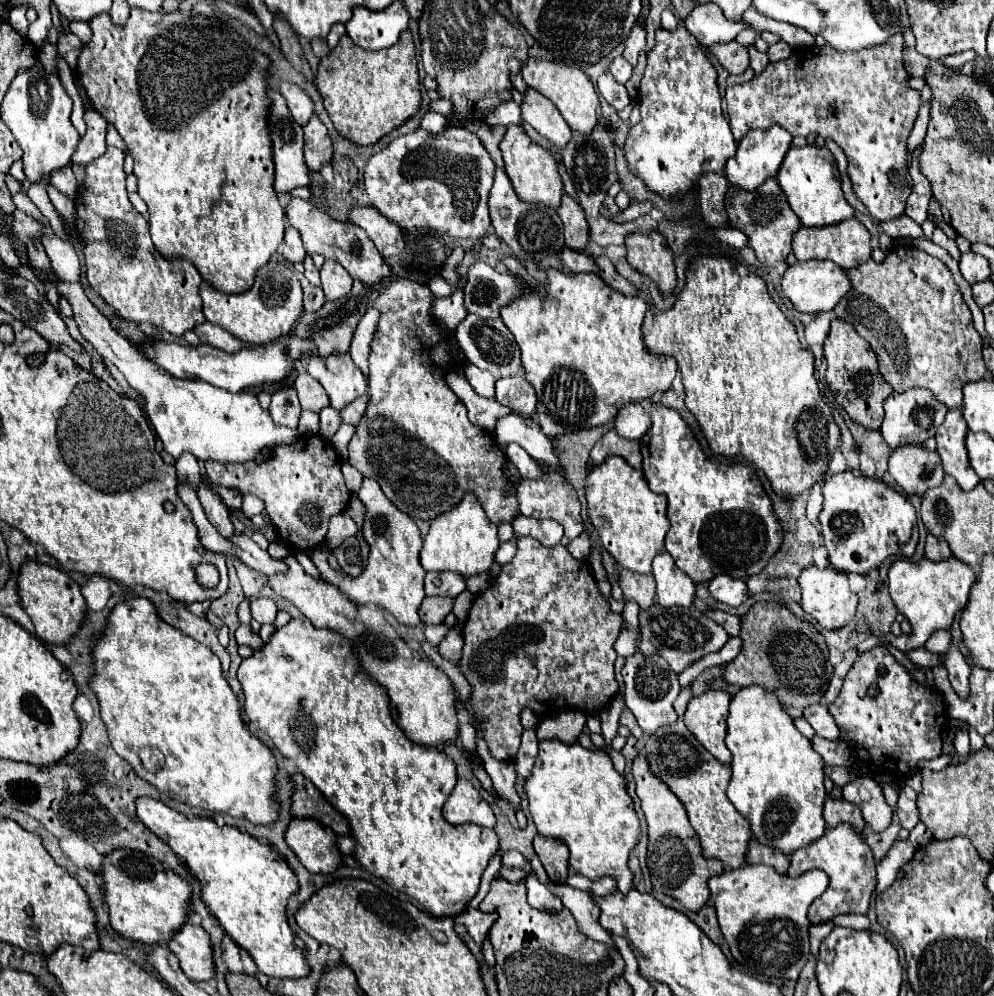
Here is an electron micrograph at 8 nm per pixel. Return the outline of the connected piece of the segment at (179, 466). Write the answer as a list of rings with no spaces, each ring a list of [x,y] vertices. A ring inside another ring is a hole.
[[[182,455],[176,461],[176,477],[186,479],[186,483],[194,491],[198,491],[200,481],[202,481],[202,473],[200,473],[200,467],[198,467],[198,461],[194,459],[194,455]]]

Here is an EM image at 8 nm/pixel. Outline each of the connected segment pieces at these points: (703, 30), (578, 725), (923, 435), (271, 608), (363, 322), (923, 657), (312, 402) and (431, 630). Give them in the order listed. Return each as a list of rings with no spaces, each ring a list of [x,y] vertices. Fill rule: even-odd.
[[[714,3],[696,5],[682,23],[688,29],[688,33],[694,35],[704,47],[710,47],[714,43],[728,43],[740,31],[750,29],[750,25],[744,21],[734,23],[724,19],[720,7],[716,7]]]
[[[580,709],[560,711],[536,725],[538,741],[558,739],[562,743],[576,743],[586,723],[586,713]]]
[[[912,389],[912,391],[904,391],[902,395],[898,393],[892,393],[886,403],[884,403],[884,411],[886,411],[886,417],[884,417],[884,423],[880,427],[880,433],[886,441],[886,445],[894,451],[896,447],[904,445],[904,443],[924,443],[926,439],[934,437],[936,429],[942,425],[944,421],[944,415],[946,415],[946,407],[936,401],[930,391],[926,389]]]
[[[256,597],[250,603],[250,611],[252,611],[252,619],[256,619],[260,625],[274,625],[278,609],[276,609],[272,599]]]
[[[370,305],[366,315],[360,319],[360,323],[356,327],[352,347],[350,347],[350,357],[360,367],[360,371],[364,371],[366,379],[368,379],[368,351],[370,351],[372,335],[374,335],[378,321],[380,321],[380,313],[376,313],[376,309]]]
[[[924,647],[910,651],[908,657],[910,657],[914,663],[922,665],[922,667],[938,667],[938,665],[942,665],[942,663],[940,663],[940,655],[934,655],[934,653],[926,651]]]
[[[300,371],[300,375],[294,381],[294,389],[298,391],[302,409],[320,413],[324,407],[330,405],[330,399],[328,399],[324,387],[316,379],[312,379],[306,371]]]
[[[440,623],[440,625],[430,625],[430,627],[426,627],[424,629],[424,633],[426,633],[426,641],[430,641],[434,647],[438,647],[438,643],[442,641],[442,637],[446,635],[446,625],[444,623]]]

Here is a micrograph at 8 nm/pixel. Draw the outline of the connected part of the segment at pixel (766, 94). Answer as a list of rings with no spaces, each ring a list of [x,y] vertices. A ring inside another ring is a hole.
[[[894,35],[888,43],[864,49],[864,51],[834,51],[834,55],[824,55],[822,47],[792,49],[788,59],[770,63],[754,79],[732,85],[726,89],[728,117],[734,139],[740,141],[750,129],[768,129],[780,125],[792,135],[816,133],[824,139],[836,141],[848,159],[848,177],[852,181],[852,191],[868,209],[874,219],[888,221],[900,217],[906,207],[906,199],[912,193],[912,177],[908,173],[908,137],[914,127],[920,109],[920,93],[908,87],[908,71],[902,63],[902,35]]]

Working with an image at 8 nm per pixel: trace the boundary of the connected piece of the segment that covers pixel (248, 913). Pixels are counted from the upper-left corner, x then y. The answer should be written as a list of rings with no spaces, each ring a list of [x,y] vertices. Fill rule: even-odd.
[[[138,797],[136,815],[194,873],[202,885],[202,901],[226,935],[250,953],[260,973],[292,979],[308,973],[304,953],[296,947],[294,933],[284,915],[288,897],[298,891],[298,881],[282,855],[236,827],[220,827],[212,819],[188,819],[152,797]]]

